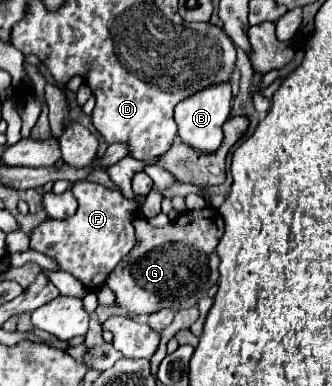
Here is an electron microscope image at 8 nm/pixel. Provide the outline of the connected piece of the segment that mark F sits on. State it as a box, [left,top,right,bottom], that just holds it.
[30,181,140,291]

